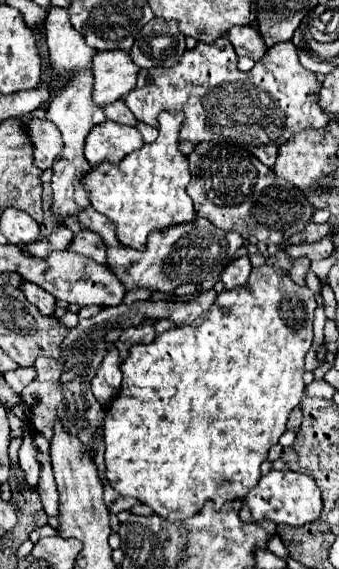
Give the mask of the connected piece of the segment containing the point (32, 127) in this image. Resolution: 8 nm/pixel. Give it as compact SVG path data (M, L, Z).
M31 119L25 125L25 131L33 143L33 161L39 169L49 169L53 159L61 155L61 133L59 129L47 119Z

